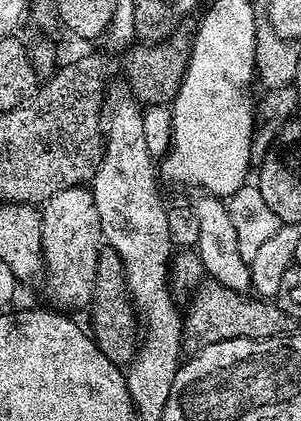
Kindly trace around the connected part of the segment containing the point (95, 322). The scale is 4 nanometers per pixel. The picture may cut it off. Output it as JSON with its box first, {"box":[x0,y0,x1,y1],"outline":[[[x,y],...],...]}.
{"box":[89,246,140,365],"outline":[[[109,246],[103,247],[98,259],[96,286],[89,312],[91,324],[89,327],[92,329],[95,342],[98,343],[98,349],[113,364],[129,365],[140,345],[140,317],[134,307],[133,300],[130,298],[130,287],[126,284],[126,271],[122,265],[120,254],[116,254],[116,250]]]}

